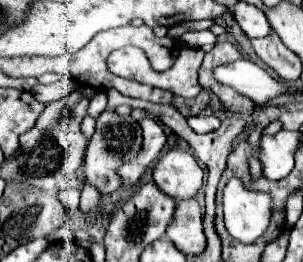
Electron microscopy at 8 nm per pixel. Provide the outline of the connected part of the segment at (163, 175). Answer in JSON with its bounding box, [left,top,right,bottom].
[152,148,202,200]

